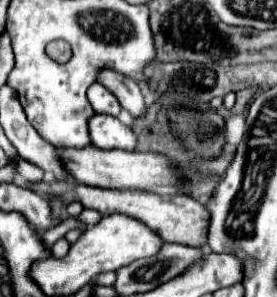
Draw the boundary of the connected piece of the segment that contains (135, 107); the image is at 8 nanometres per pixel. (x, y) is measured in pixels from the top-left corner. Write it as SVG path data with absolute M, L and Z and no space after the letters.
M103 71L99 81L101 81L101 85L105 85L119 99L121 107L125 111L129 111L135 119L139 119L147 113L145 95L141 93L135 79L123 77L121 73L115 73L115 71Z

